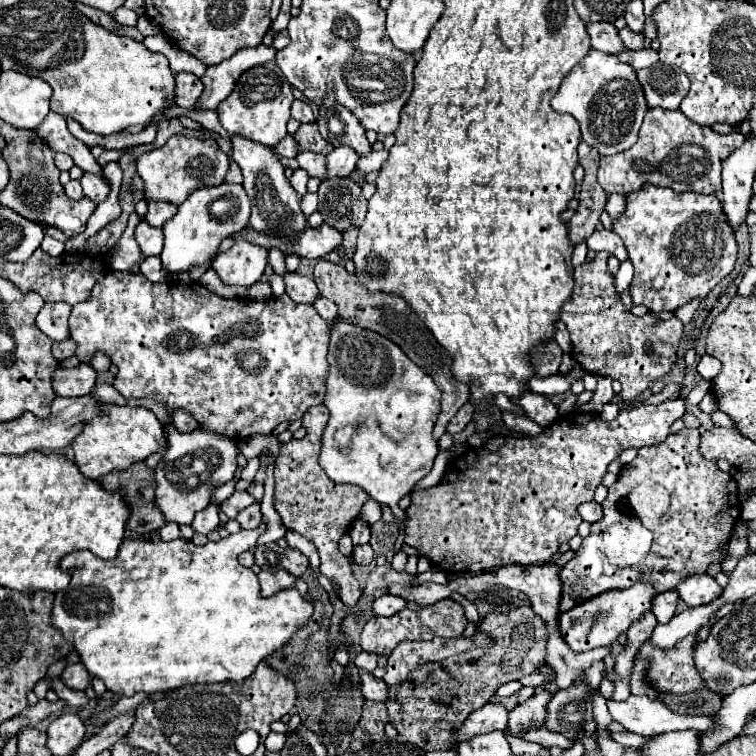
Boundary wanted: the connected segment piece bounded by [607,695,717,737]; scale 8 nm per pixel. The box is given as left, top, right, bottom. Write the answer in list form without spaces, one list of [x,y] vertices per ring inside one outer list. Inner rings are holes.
[[[631,695],[627,701],[615,701],[615,699],[607,699],[607,707],[609,713],[615,721],[619,721],[621,725],[625,725],[627,731],[631,733],[639,733],[639,735],[661,735],[667,731],[679,731],[679,729],[695,729],[695,731],[709,731],[715,725],[715,711],[711,711],[709,715],[689,715],[689,713],[679,713],[673,711],[663,699],[651,699],[647,695]]]

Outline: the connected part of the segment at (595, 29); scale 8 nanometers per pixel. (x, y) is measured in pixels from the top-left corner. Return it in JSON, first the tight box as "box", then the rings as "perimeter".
{"box":[587,21,625,53],"perimeter":[[[607,21],[587,23],[587,33],[591,37],[591,47],[593,49],[605,51],[605,53],[619,53],[619,51],[625,49],[613,23],[607,23]]]}

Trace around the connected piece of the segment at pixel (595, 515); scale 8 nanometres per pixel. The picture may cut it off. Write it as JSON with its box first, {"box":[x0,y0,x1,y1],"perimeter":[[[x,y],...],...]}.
{"box":[579,501,603,523],"perimeter":[[[597,501],[583,503],[583,505],[579,507],[579,513],[581,513],[583,521],[589,521],[589,523],[595,523],[595,521],[599,521],[599,519],[603,517],[603,513],[601,513],[601,505],[599,505]]]}

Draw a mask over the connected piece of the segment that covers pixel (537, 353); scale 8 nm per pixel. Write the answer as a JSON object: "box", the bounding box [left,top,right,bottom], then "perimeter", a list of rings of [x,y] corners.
{"box":[531,341,563,377],"perimeter":[[[555,341],[545,343],[543,347],[535,347],[535,351],[531,351],[531,361],[535,363],[537,377],[549,377],[549,375],[559,373],[561,355],[563,351]]]}

